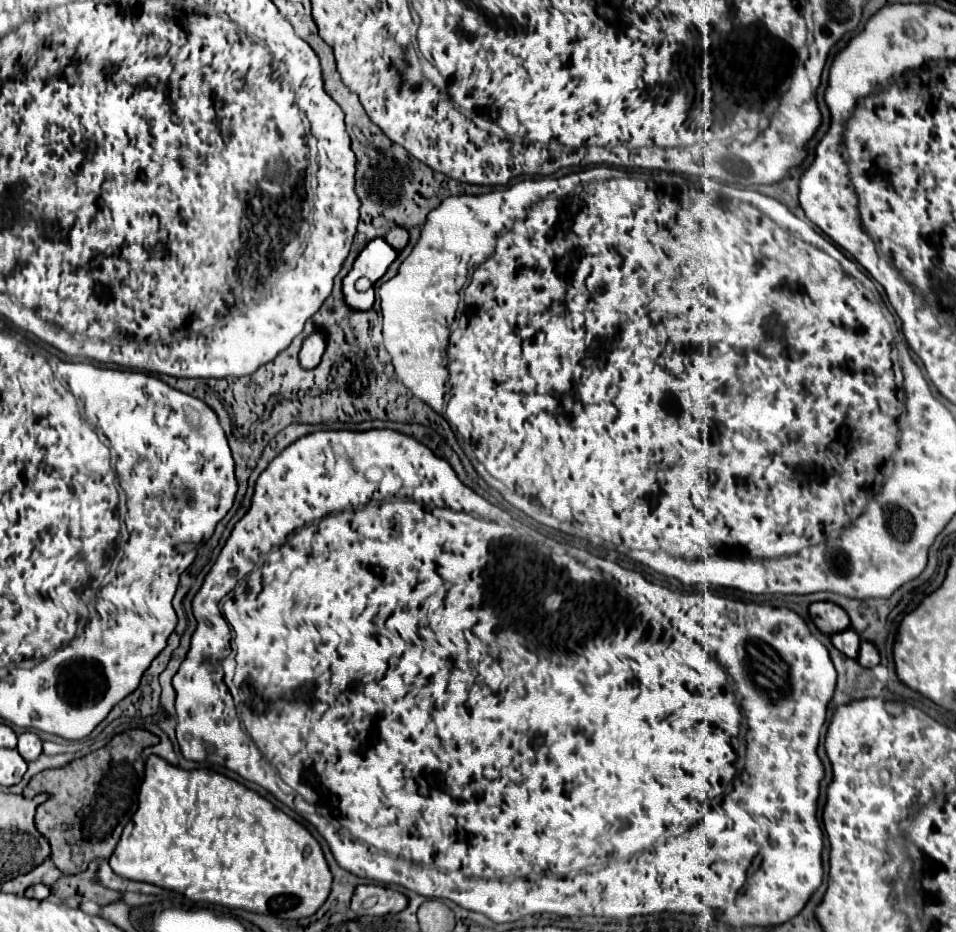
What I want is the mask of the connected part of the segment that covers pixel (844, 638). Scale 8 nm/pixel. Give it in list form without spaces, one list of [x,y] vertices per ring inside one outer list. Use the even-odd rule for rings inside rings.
[[[848,628],[846,632],[834,634],[830,640],[832,640],[832,644],[834,644],[842,654],[846,654],[848,658],[856,658],[856,656],[858,656],[860,638],[856,636],[856,632],[854,632],[852,628]]]

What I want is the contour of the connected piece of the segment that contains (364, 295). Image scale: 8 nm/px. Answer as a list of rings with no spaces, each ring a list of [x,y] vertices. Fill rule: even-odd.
[[[376,238],[364,246],[364,250],[356,256],[352,270],[346,274],[342,280],[342,292],[344,292],[344,302],[352,310],[368,312],[374,304],[372,290],[370,292],[356,292],[356,280],[368,278],[372,284],[384,276],[386,268],[394,262],[396,250],[384,242],[384,238]],[[356,294],[360,294],[360,302],[356,302]]]

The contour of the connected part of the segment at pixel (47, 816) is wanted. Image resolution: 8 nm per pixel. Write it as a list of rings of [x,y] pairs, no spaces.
[[[142,728],[126,730],[118,736],[114,736],[104,748],[94,750],[94,752],[86,754],[84,758],[72,760],[64,768],[40,772],[28,782],[28,786],[22,792],[24,798],[30,798],[34,794],[48,794],[48,800],[36,808],[34,820],[36,820],[38,832],[42,832],[42,836],[48,840],[48,844],[52,848],[50,860],[56,864],[56,868],[62,874],[80,874],[86,870],[86,866],[92,860],[112,856],[114,846],[118,844],[124,826],[128,824],[128,820],[132,818],[132,814],[136,810],[136,790],[144,778],[142,750],[152,744],[158,744],[158,736],[154,736],[152,732],[142,730]]]

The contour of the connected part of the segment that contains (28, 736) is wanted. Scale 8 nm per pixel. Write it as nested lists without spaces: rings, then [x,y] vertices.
[[[24,732],[24,734],[18,736],[16,750],[20,752],[20,756],[26,762],[32,762],[32,760],[36,760],[42,754],[42,742],[40,742],[40,738],[34,732]]]

